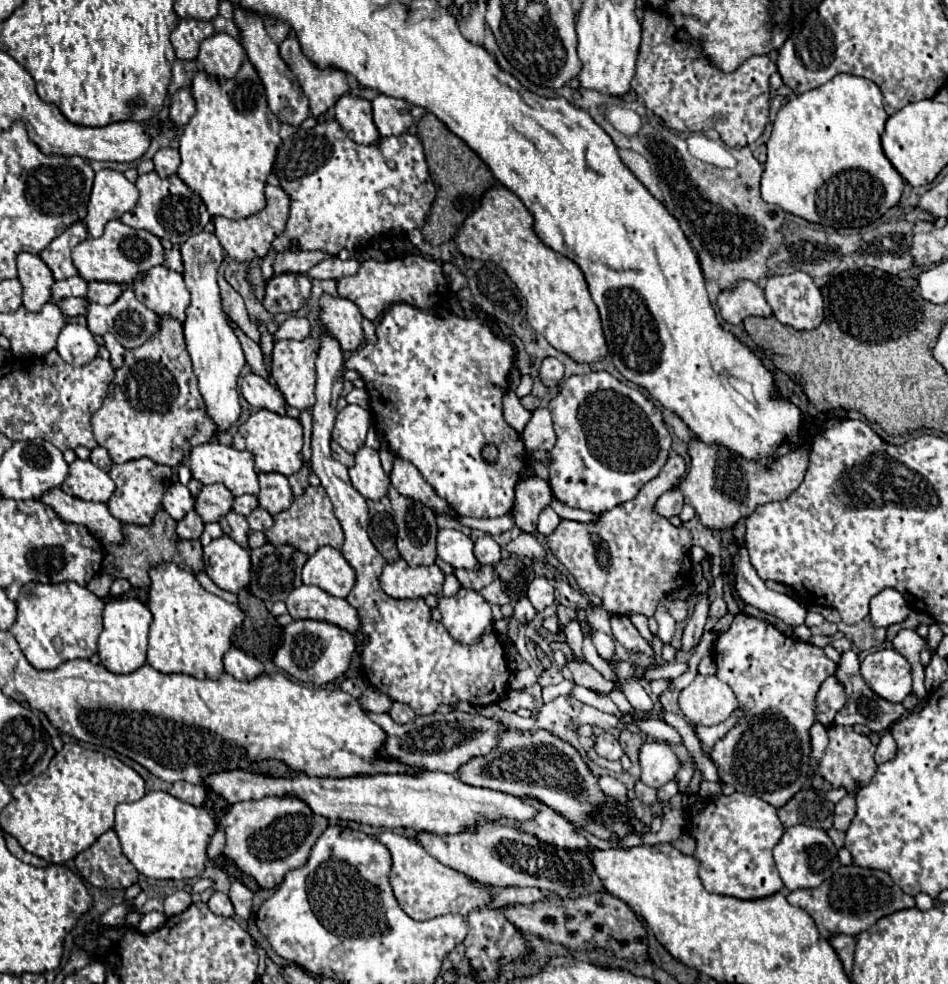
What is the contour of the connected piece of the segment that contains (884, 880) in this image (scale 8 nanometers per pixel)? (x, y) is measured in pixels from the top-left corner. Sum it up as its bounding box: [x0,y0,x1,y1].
[787,864,915,940]

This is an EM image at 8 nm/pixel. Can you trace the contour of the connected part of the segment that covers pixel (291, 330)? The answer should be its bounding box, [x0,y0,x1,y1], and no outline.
[275,316,311,340]

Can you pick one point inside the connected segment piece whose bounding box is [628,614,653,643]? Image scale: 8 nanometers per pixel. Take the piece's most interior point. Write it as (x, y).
(639, 621)

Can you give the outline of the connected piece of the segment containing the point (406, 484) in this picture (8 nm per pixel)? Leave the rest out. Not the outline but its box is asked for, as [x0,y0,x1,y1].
[389,456,449,514]

